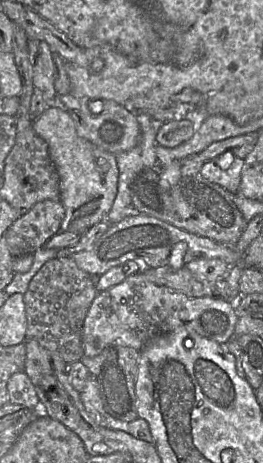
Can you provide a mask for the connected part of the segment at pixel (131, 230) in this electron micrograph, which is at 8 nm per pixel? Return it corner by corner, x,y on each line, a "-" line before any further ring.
131,214
112,224
90,250
75,253
71,259
91,276
101,276
110,268
129,260
140,262
143,268
162,267
168,263
172,253
182,254
184,265
195,259
220,259
231,267
242,263
243,260
243,255
233,246
219,244
143,214

